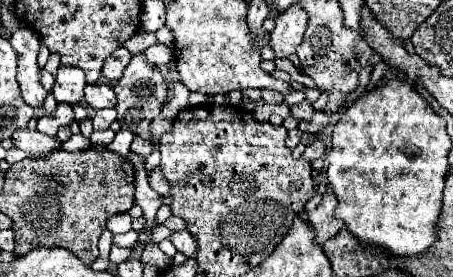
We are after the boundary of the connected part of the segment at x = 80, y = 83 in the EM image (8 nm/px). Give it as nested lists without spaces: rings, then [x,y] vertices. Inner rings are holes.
[[[60,67],[56,75],[56,83],[52,87],[52,95],[56,97],[58,103],[80,103],[84,99],[84,71],[76,67]]]

